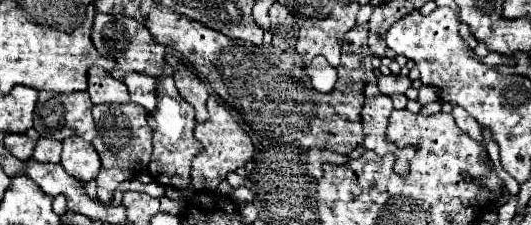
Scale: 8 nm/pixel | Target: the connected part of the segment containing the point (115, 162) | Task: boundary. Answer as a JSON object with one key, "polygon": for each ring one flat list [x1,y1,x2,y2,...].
{"polygon":[[137,103,125,105,95,105,93,117,99,135,93,147,101,157,101,171,97,175,97,199,105,205,113,201,117,187,127,179,137,179,151,161,151,127,147,125,147,111]]}

